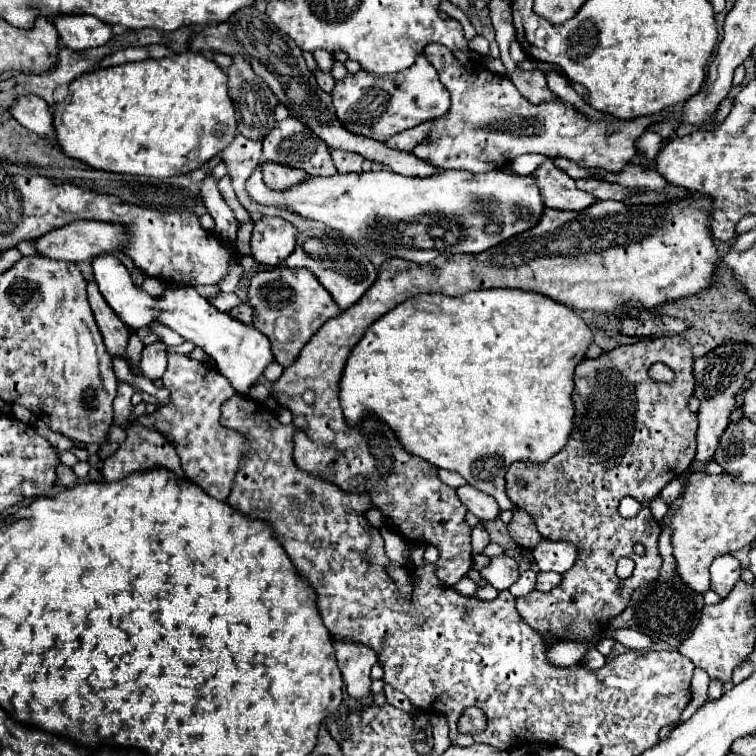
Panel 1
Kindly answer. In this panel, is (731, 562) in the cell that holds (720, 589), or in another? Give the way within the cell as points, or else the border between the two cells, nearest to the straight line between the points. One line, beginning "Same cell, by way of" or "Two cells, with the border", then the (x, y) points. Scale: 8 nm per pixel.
Same cell, by way of (721, 576)

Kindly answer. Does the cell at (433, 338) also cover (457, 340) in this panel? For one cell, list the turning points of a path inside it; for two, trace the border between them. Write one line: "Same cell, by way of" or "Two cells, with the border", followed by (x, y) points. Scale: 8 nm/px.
Same cell, by way of (446, 335)

